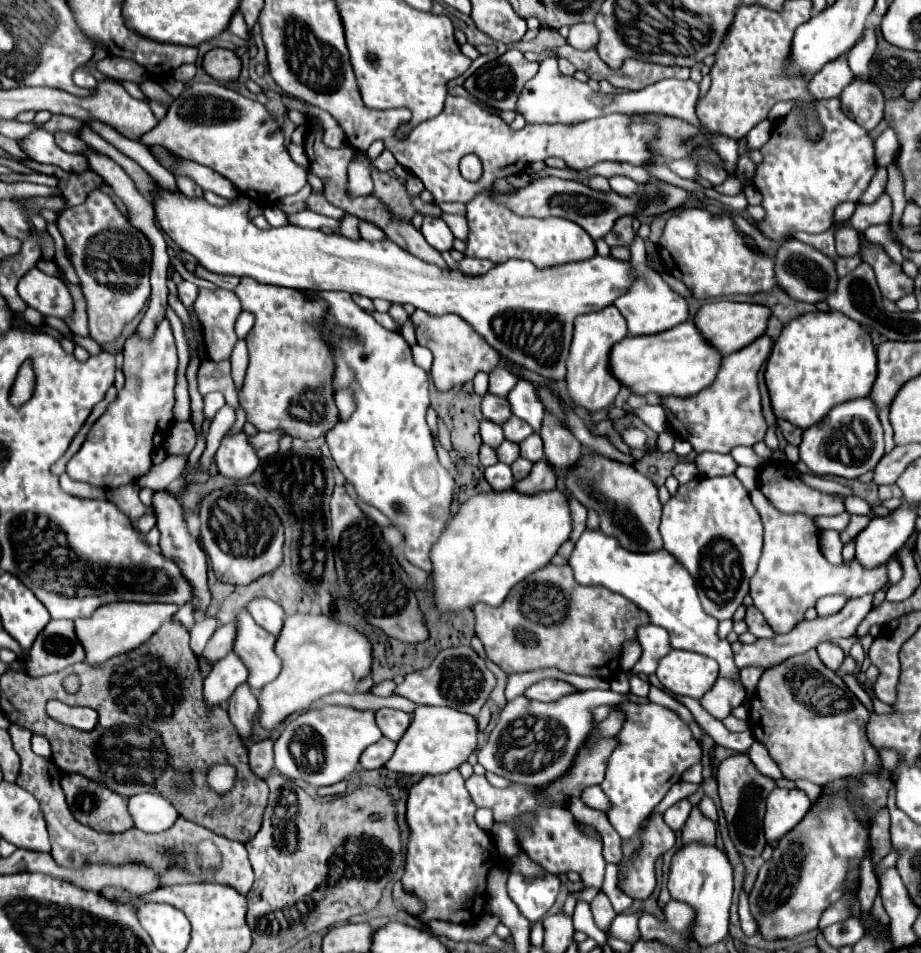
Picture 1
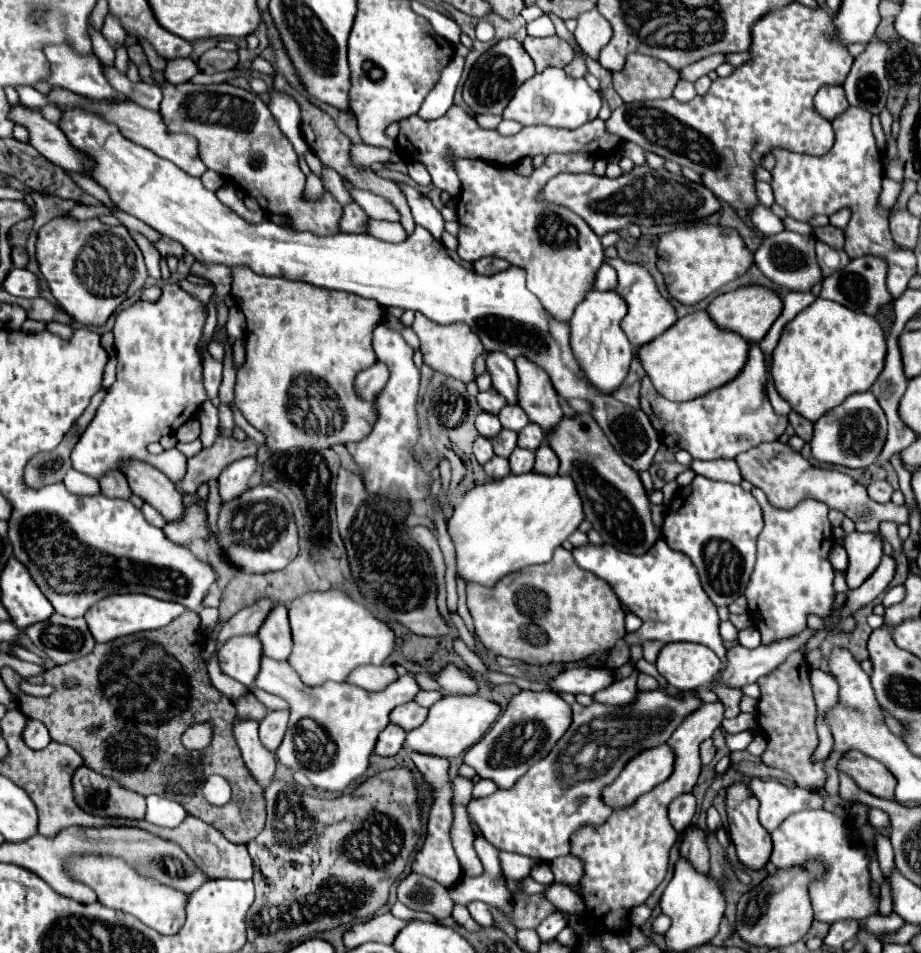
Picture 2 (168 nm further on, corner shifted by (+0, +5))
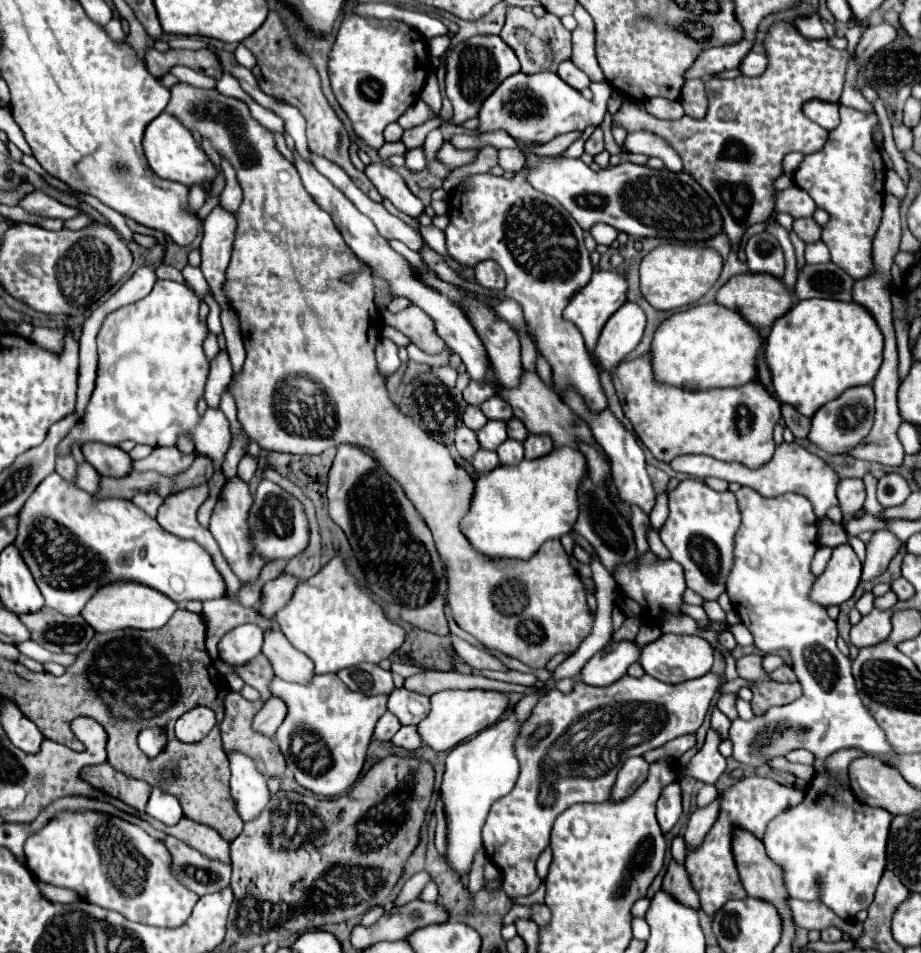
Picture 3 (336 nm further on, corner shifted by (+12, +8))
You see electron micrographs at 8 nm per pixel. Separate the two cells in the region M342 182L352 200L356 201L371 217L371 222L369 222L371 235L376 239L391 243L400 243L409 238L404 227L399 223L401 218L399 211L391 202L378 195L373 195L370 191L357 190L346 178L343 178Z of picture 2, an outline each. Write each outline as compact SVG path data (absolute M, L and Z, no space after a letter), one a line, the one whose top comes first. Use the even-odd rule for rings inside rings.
M343 178L342 182L346 191L350 193L352 200L356 201L356 203L364 209L364 212L371 217L371 219L390 221L394 223L400 221L401 216L399 211L397 211L396 207L393 206L391 202L379 197L378 195L373 195L370 191L357 190L352 182L348 182L348 179L346 178Z
M371 219L369 222L369 232L376 239L381 239L386 242L400 243L409 238L401 223L394 223L390 221L378 221Z

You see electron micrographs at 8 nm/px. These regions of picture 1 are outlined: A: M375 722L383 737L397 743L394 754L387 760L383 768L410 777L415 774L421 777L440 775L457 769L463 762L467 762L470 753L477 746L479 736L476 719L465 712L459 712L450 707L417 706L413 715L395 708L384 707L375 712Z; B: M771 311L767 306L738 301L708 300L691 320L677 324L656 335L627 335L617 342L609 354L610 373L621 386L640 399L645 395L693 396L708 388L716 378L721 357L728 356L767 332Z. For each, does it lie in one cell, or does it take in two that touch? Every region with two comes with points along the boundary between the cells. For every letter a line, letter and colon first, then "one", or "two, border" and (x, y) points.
A: two, border (412, 715), (410, 722), (397, 742)
B: two, border (693, 320), (693, 324), (701, 337), (721, 356)

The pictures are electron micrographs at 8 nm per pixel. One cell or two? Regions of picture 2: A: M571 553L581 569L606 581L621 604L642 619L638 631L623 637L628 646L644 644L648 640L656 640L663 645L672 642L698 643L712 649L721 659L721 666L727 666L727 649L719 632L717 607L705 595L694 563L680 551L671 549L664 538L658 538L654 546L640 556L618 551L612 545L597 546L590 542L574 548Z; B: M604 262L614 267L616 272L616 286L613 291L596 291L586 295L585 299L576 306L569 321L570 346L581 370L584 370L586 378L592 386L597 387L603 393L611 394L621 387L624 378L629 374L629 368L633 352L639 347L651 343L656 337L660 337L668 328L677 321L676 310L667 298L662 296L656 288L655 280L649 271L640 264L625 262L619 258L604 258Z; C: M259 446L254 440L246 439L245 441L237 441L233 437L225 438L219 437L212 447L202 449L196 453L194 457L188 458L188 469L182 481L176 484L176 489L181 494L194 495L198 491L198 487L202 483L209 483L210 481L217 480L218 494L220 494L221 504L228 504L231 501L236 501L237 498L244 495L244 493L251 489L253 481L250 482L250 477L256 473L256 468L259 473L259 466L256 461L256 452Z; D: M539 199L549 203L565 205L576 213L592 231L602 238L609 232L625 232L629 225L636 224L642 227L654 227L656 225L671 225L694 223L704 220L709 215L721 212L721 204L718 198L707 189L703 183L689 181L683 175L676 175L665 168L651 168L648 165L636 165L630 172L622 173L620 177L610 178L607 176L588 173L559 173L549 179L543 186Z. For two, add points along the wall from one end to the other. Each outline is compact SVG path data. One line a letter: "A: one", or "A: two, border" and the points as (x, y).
A: one
B: two, border (614, 290), (623, 298), (627, 305), (619, 327), (634, 350)
C: two, border (254, 456), (243, 456), (232, 461), (219, 474), (217, 480)
D: one

